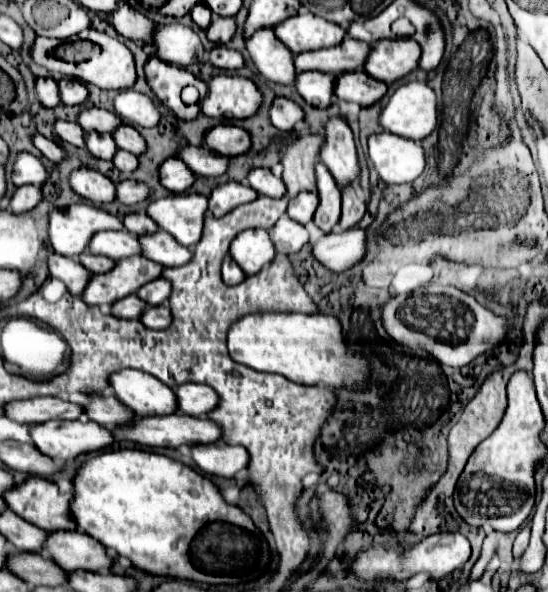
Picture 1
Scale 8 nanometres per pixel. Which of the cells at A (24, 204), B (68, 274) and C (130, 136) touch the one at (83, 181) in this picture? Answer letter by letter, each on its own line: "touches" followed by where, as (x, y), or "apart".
A: apart
B: apart
C: apart

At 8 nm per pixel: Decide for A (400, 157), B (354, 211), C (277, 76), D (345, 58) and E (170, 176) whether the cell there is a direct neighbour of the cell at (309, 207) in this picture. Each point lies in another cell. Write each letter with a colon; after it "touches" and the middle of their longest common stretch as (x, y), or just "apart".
A: apart
B: apart
C: apart
D: apart
E: apart

